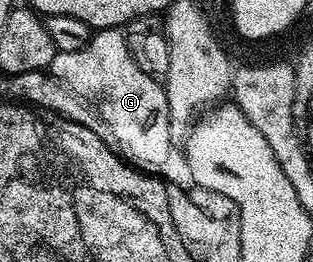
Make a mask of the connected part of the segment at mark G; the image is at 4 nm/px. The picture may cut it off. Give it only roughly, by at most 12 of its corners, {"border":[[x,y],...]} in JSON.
{"border":[[122,28],[97,29],[48,71],[108,126],[123,160],[176,152],[166,90]]}

